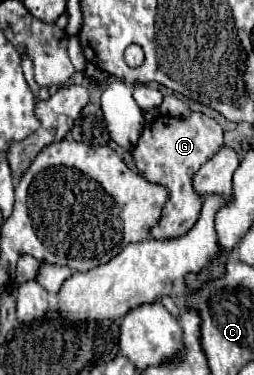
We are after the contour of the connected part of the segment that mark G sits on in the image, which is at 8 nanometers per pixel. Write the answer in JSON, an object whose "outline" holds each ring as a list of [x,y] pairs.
{"outline":[[[193,112],[189,118],[157,116],[149,128],[145,126],[139,142],[131,150],[133,162],[149,182],[159,182],[167,188],[169,198],[163,208],[161,220],[151,228],[151,238],[169,240],[187,234],[201,212],[201,196],[193,190],[193,174],[223,146],[223,128],[207,114]]]}

